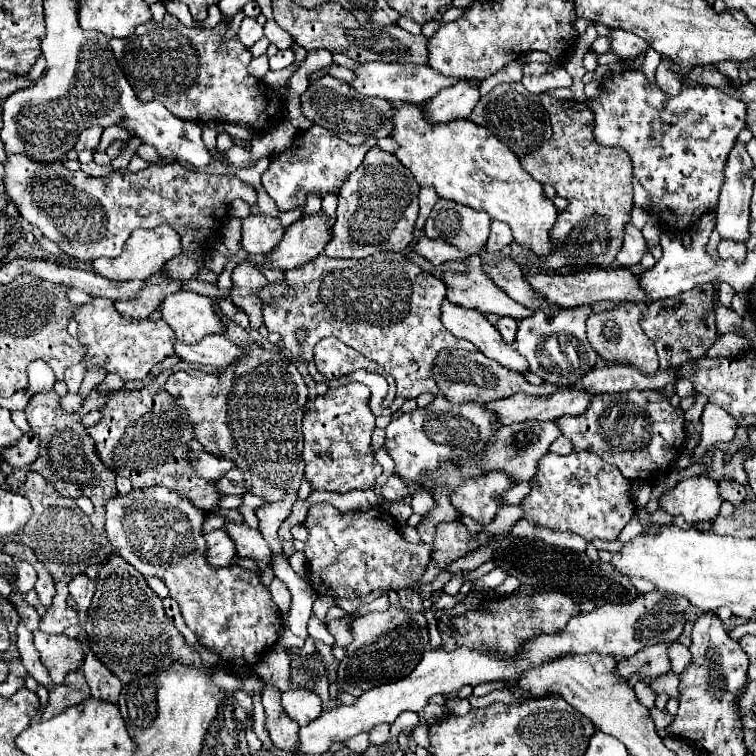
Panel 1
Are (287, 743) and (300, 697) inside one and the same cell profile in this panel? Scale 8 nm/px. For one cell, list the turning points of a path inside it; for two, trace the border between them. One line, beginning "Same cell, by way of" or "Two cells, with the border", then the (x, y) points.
Two cells, with the border (282, 691), (281, 704), (283, 705), (285, 712), (287, 712), (287, 714), (291, 718), (293, 718), (293, 720), (296, 720), (299, 723), (300, 727)

